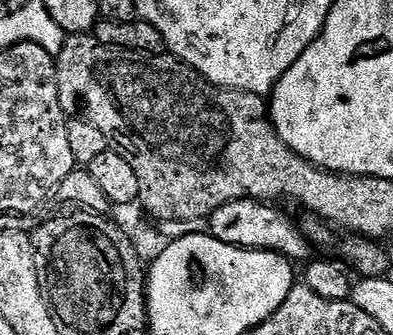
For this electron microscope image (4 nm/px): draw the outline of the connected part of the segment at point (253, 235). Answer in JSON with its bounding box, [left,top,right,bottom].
[206,199,314,263]

